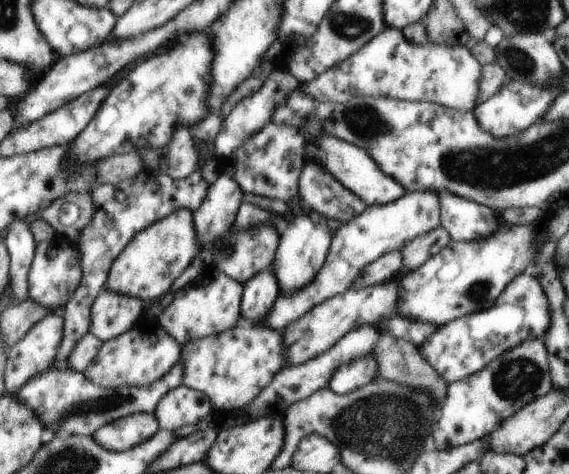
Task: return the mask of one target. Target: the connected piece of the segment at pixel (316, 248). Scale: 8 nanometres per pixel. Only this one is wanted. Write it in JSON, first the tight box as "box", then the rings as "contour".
{"box":[271,213,332,295],"contour":[[[318,213],[310,215],[298,215],[292,223],[286,225],[286,229],[280,235],[280,249],[276,249],[276,265],[271,266],[274,271],[276,281],[280,281],[280,291],[282,295],[294,295],[302,287],[306,287],[316,271],[321,269],[324,264],[326,253],[330,252],[332,231],[328,230],[326,217],[320,217]]]}

